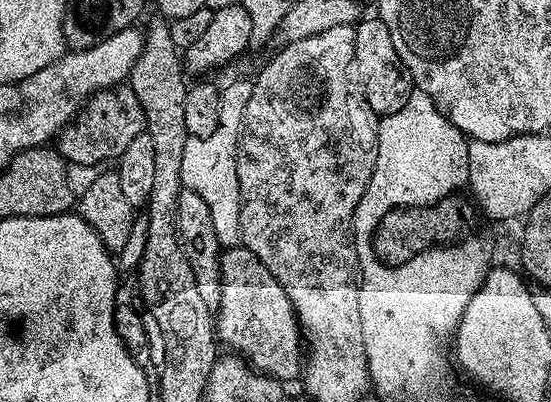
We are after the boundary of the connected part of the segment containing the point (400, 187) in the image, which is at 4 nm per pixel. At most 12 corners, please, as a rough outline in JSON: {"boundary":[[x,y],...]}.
{"boundary":[[412,88],[378,122],[356,242],[467,185],[468,138]]}

